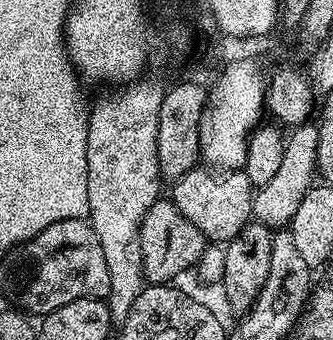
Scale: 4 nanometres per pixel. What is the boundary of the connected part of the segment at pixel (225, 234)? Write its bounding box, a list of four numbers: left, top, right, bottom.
[169,169,253,245]

